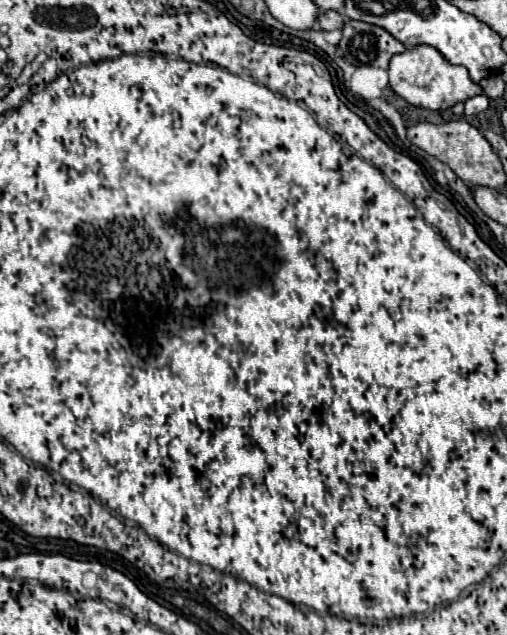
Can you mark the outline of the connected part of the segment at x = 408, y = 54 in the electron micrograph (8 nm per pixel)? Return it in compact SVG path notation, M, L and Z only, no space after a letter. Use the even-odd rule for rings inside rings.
M426 44L414 46L402 54L394 54L388 66L388 76L394 94L398 94L416 108L426 108L426 110L446 110L452 108L456 102L466 102L472 96L484 94L482 88L470 80L468 70L464 66L448 64L436 48Z

